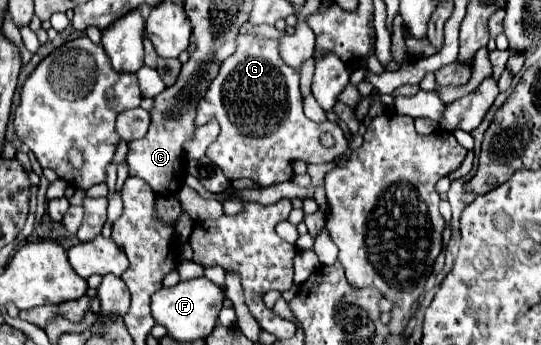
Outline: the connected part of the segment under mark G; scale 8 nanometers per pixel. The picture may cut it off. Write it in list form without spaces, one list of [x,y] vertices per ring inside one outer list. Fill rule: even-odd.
[[[239,36],[237,38],[237,52],[221,64],[221,72],[209,84],[209,90],[203,98],[203,102],[197,108],[197,118],[195,124],[203,126],[211,118],[219,122],[219,136],[217,140],[207,148],[207,158],[215,162],[229,180],[237,178],[251,178],[253,182],[261,186],[271,186],[279,182],[291,180],[291,162],[293,160],[303,160],[307,164],[325,164],[331,162],[335,156],[345,154],[349,148],[347,138],[343,136],[343,130],[333,124],[333,122],[323,122],[315,124],[303,114],[303,98],[299,92],[299,72],[295,72],[291,66],[287,66],[277,50],[277,40],[267,40],[261,36]],[[329,132],[335,140],[331,148],[325,148],[321,144],[321,134]]]

